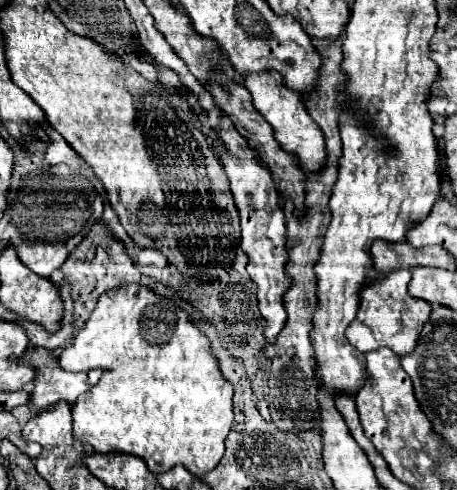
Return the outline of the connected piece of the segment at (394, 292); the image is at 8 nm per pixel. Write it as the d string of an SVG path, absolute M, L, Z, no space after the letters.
M400 269L398 273L388 273L384 281L372 281L362 289L358 315L346 329L346 337L354 349L368 353L380 347L388 347L398 357L406 357L406 353L412 353L416 349L420 329L430 315L430 303L412 299L408 295L408 281L410 273Z

